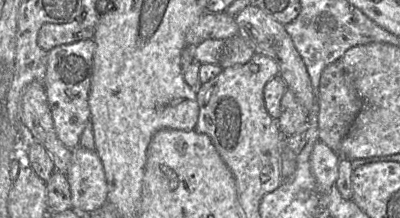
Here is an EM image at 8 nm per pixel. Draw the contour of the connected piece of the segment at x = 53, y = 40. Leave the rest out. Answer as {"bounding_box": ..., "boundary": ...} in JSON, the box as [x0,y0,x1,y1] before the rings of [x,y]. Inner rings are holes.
{"bounding_box":[38,20,93,52],"boundary":[[[77,20],[64,24],[45,23],[38,33],[38,45],[48,52],[55,46],[71,44],[93,37],[93,28],[83,27]]]}

